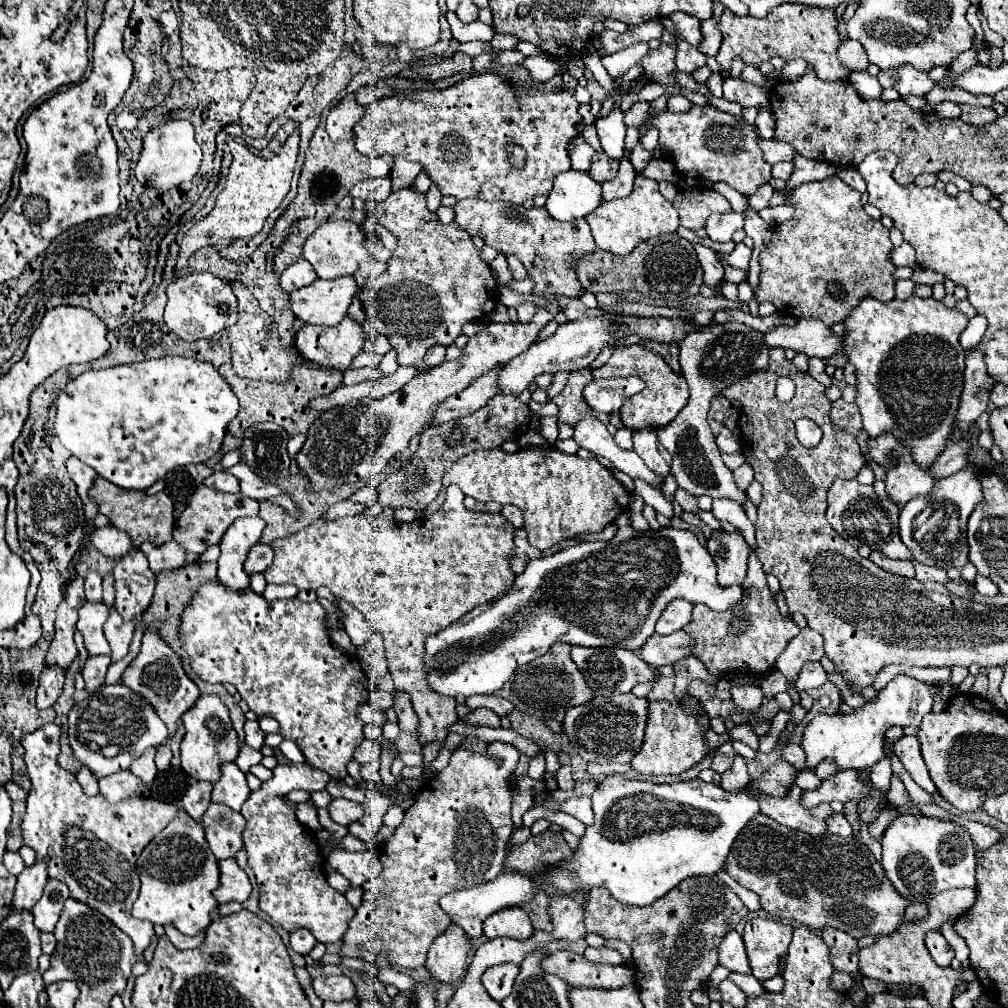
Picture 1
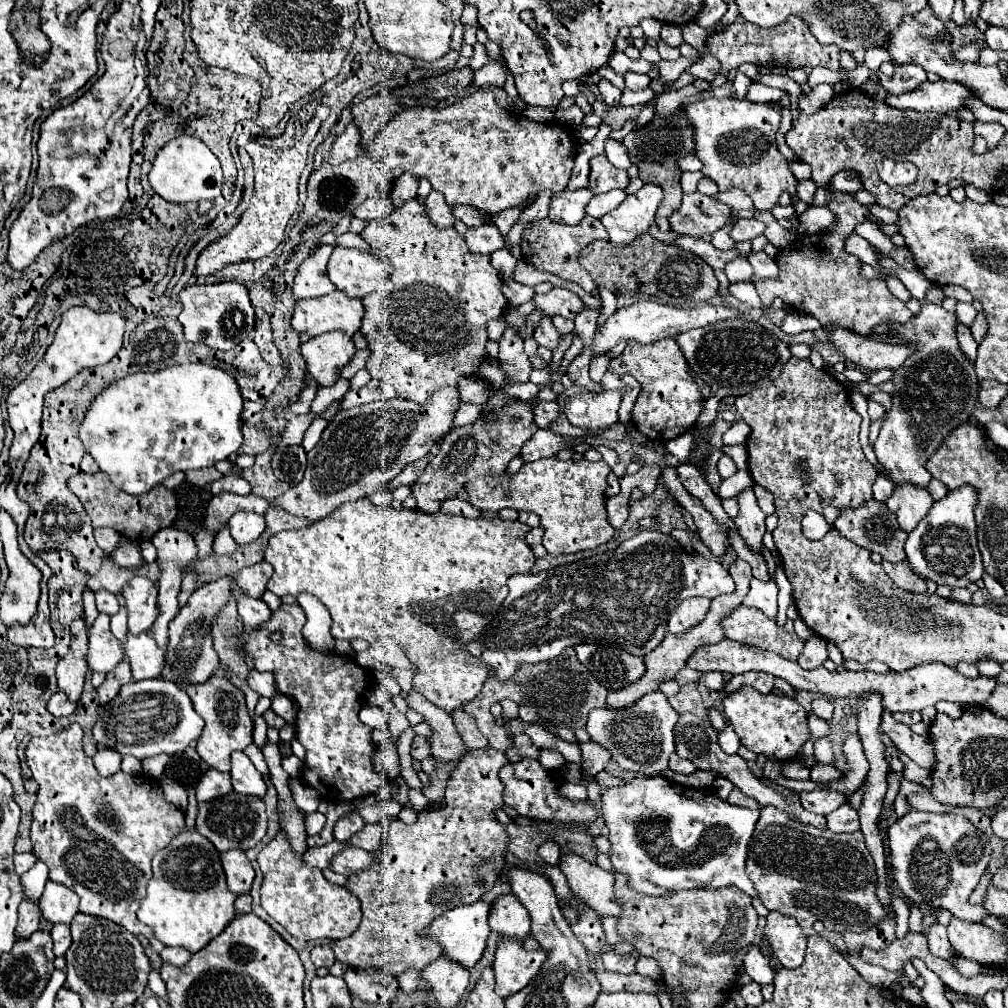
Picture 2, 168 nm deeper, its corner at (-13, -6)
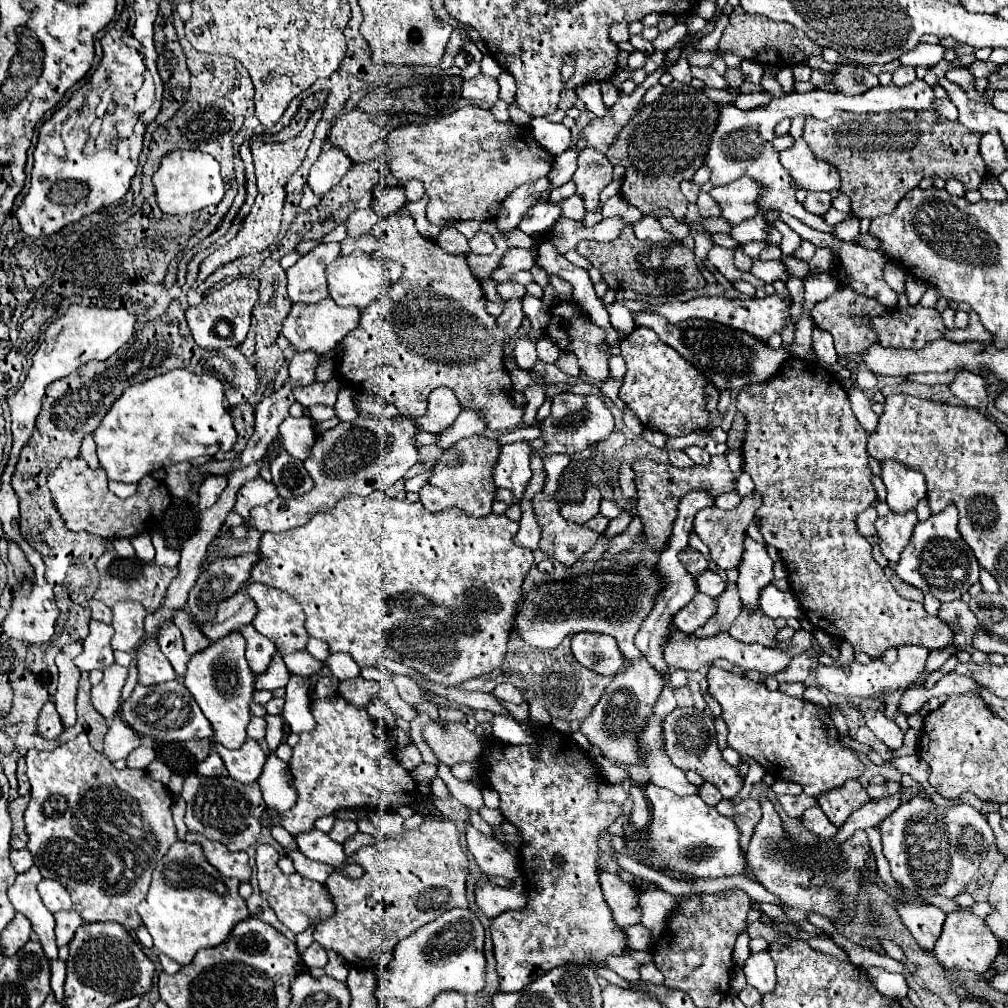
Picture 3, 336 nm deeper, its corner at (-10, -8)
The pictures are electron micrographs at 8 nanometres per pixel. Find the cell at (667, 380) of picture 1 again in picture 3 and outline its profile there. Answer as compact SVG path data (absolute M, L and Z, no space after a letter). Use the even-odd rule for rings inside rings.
M635 327L635 331L621 341L621 357L625 359L627 373L619 397L639 417L645 429L665 433L667 437L679 437L707 425L709 411L703 395L707 381L679 353L667 347L655 331L649 327Z

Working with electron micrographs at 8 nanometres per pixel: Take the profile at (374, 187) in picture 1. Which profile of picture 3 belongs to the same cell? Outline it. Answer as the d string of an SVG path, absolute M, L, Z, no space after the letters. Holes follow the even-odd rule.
M367 207L367 209L355 209L347 223L349 223L349 231L347 235L349 237L361 237L361 235L367 235L379 221L379 215L375 213L373 207Z

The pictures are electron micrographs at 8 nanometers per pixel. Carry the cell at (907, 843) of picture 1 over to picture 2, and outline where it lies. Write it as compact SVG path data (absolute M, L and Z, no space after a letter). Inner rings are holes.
M910 811L888 829L894 877L912 901L942 907L952 913L984 913L968 903L990 861L990 839L970 819L956 813Z

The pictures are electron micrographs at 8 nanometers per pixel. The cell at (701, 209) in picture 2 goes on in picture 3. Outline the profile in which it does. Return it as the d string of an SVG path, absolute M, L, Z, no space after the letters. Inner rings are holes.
M659 217L663 229L671 235L675 235L677 239L685 239L691 233L691 227L683 221L683 219L675 219L675 217Z

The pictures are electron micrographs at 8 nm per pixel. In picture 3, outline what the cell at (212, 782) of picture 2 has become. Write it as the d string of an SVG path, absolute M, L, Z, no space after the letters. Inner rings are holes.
M211 751L209 757L203 763L199 763L197 775L201 775L201 777L227 777L227 769L223 767L223 761L219 759L217 751Z

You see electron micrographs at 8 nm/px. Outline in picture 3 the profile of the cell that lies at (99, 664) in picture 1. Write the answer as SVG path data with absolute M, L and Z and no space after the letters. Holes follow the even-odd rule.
M113 663L113 667L107 667L103 673L105 673L103 681L95 685L91 691L91 701L93 701L93 707L105 719L113 719L119 709L119 699L121 699L123 683L127 679L127 669Z

